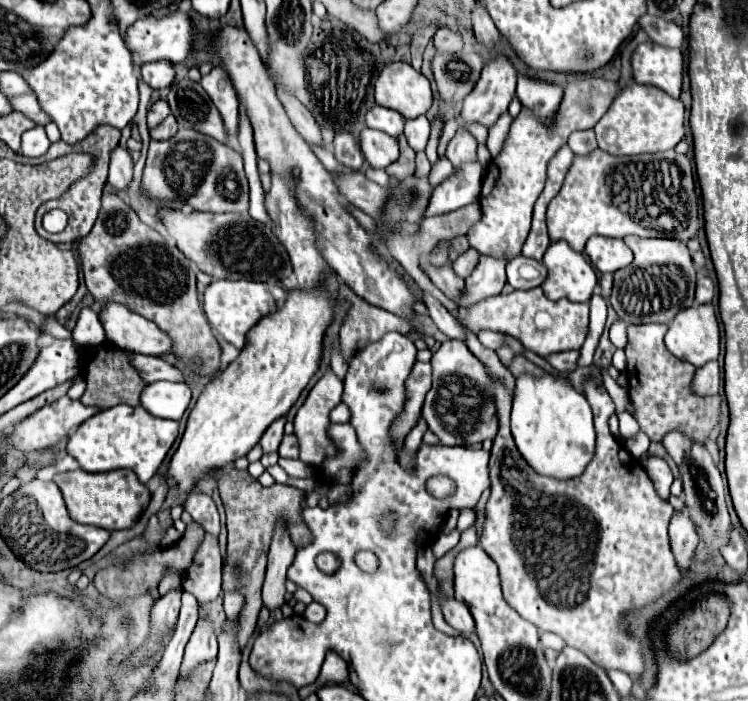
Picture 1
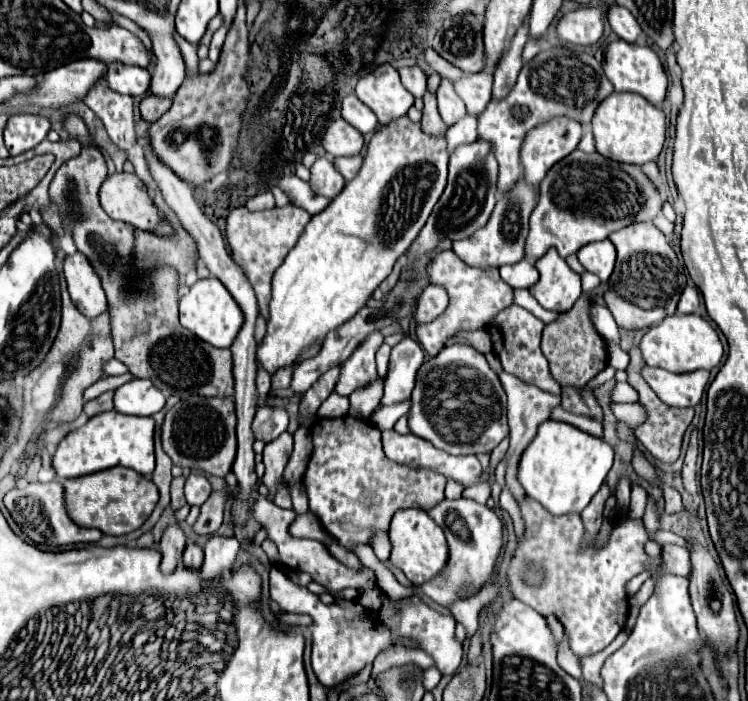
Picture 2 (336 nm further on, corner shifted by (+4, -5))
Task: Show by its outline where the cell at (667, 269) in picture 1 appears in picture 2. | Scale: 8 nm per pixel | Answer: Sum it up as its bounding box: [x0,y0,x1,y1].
[604,223,686,329]

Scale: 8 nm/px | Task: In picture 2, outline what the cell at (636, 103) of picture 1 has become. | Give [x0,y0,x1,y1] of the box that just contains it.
[592,93,666,165]

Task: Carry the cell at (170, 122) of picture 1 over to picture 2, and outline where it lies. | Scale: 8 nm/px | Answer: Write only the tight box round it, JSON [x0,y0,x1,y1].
[140,95,172,123]

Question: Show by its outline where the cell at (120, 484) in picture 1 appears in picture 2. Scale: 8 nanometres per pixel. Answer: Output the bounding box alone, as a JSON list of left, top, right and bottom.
[64,465,158,535]

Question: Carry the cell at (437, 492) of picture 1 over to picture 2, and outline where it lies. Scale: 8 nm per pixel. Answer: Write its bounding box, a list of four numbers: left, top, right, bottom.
[302,417,444,551]

